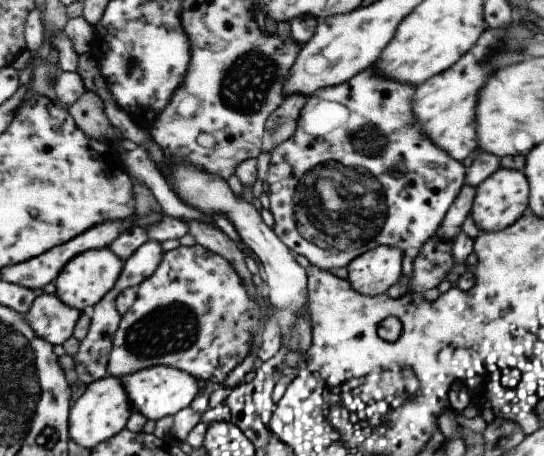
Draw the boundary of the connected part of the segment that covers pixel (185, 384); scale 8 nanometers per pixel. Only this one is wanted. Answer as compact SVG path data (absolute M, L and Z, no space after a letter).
M167 366L149 367L137 370L133 374L118 376L123 390L127 392L130 406L133 411L140 412L149 420L160 420L164 416L173 416L180 410L187 408L195 396L201 392L198 380L189 376L187 372L181 372L177 368Z

